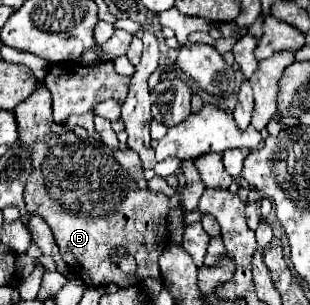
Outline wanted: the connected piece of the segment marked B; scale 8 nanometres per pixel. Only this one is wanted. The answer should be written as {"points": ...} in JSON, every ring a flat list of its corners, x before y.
{"points":[[46,87,36,89,26,101,22,101,16,109,16,123,18,123,18,141,22,147,30,149,30,163,34,165,30,173,30,181,24,189,26,209,30,213,40,215,52,229,58,249,68,263,68,269,82,279,88,287,100,287,108,283,116,283,118,287,136,285,136,277,124,275,118,265,110,261,110,251,116,247,124,247,138,263,140,277,158,277,158,257,166,249,170,241,168,233,168,197,162,193,152,193,146,187,144,169,140,165,138,153,132,149,108,149,102,141,96,139,80,139,72,131,60,127,52,119,52,97]]}

